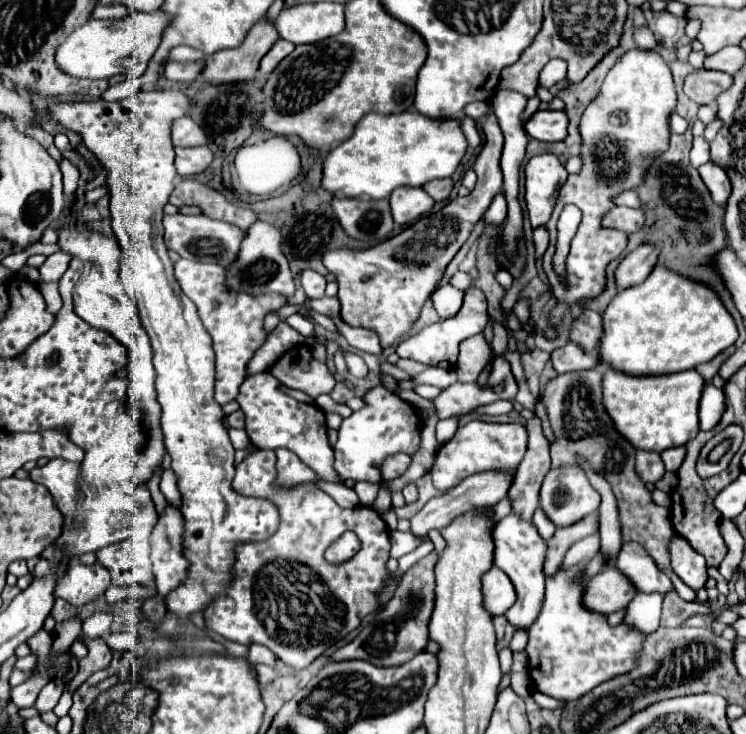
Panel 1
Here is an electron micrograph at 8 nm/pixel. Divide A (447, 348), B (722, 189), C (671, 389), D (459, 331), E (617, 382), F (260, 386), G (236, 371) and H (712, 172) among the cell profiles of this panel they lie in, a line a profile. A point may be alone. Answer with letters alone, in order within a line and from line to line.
A D
B H
C E
F
G

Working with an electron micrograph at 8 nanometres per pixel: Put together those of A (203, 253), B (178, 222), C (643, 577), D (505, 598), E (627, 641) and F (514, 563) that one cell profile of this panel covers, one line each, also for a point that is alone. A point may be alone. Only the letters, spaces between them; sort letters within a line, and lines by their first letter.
A B
C
D
E
F

